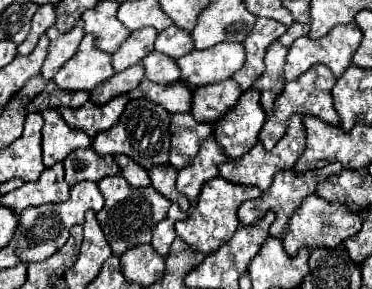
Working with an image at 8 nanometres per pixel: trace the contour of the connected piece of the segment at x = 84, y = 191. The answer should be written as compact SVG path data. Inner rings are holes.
M78 182L70 190L70 198L66 202L50 202L50 204L40 204L40 206L30 206L20 214L20 228L24 228L22 238L18 240L18 256L24 264L46 260L54 252L58 252L66 240L68 232L76 224L84 224L84 214L86 210L98 212L104 206L104 196L98 190L96 182Z

